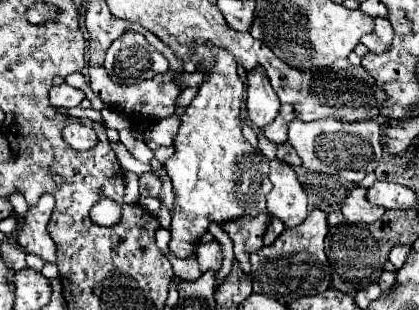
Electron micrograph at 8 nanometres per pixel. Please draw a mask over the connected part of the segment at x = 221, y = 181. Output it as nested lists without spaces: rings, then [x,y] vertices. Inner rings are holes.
[[[212,50],[212,54],[216,56],[216,64],[212,70],[198,68],[200,72],[206,72],[208,80],[200,84],[198,96],[186,108],[180,130],[174,138],[176,152],[164,164],[174,186],[174,208],[172,208],[172,224],[170,224],[172,240],[168,244],[168,250],[176,258],[196,256],[196,244],[208,232],[210,224],[214,222],[224,224],[224,222],[238,220],[242,216],[254,218],[254,216],[264,214],[266,194],[272,190],[272,184],[268,180],[270,160],[260,150],[250,146],[240,130],[240,104],[242,104],[244,84],[236,72],[236,60],[224,50]]]

